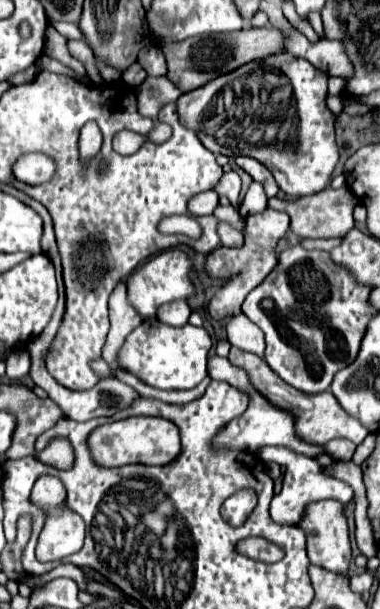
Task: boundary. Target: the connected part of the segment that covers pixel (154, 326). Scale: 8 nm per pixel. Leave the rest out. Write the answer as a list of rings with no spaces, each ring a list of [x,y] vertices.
[[[145,319],[119,351],[119,363],[143,383],[157,389],[191,389],[207,377],[207,353],[211,337],[203,327],[169,327],[161,321]]]

